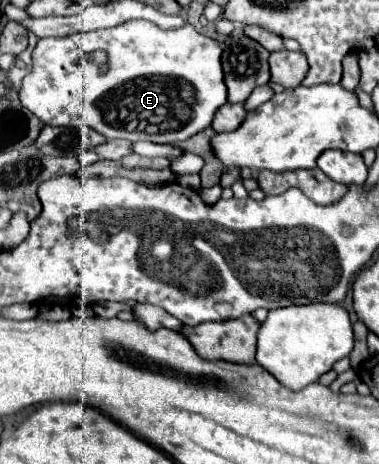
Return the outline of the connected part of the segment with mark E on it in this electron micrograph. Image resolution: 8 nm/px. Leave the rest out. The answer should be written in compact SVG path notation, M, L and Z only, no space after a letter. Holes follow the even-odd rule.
M133 19L113 29L39 39L37 47L33 49L33 67L23 77L19 99L45 125L95 129L105 139L127 139L131 143L185 141L195 133L207 129L213 121L215 111L227 101L221 69L221 43L195 31L195 27L189 23L185 23L181 29L163 31L143 19ZM99 49L107 53L105 73L101 73L97 69L97 63L89 59L89 55Z

